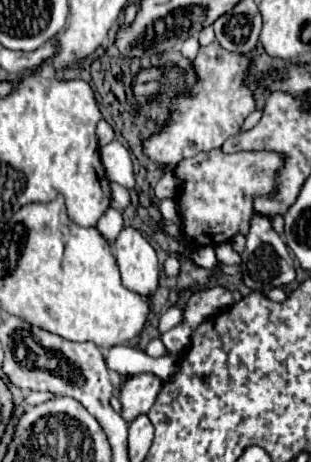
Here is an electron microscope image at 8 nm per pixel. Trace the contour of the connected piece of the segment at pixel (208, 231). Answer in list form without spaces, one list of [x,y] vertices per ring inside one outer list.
[[[217,148],[181,160],[175,170],[185,178],[185,186],[177,192],[183,238],[193,246],[215,248],[223,242],[231,242],[237,234],[247,236],[249,222],[255,216],[253,200],[277,190],[277,172],[283,164],[285,156],[273,150],[225,154]]]

